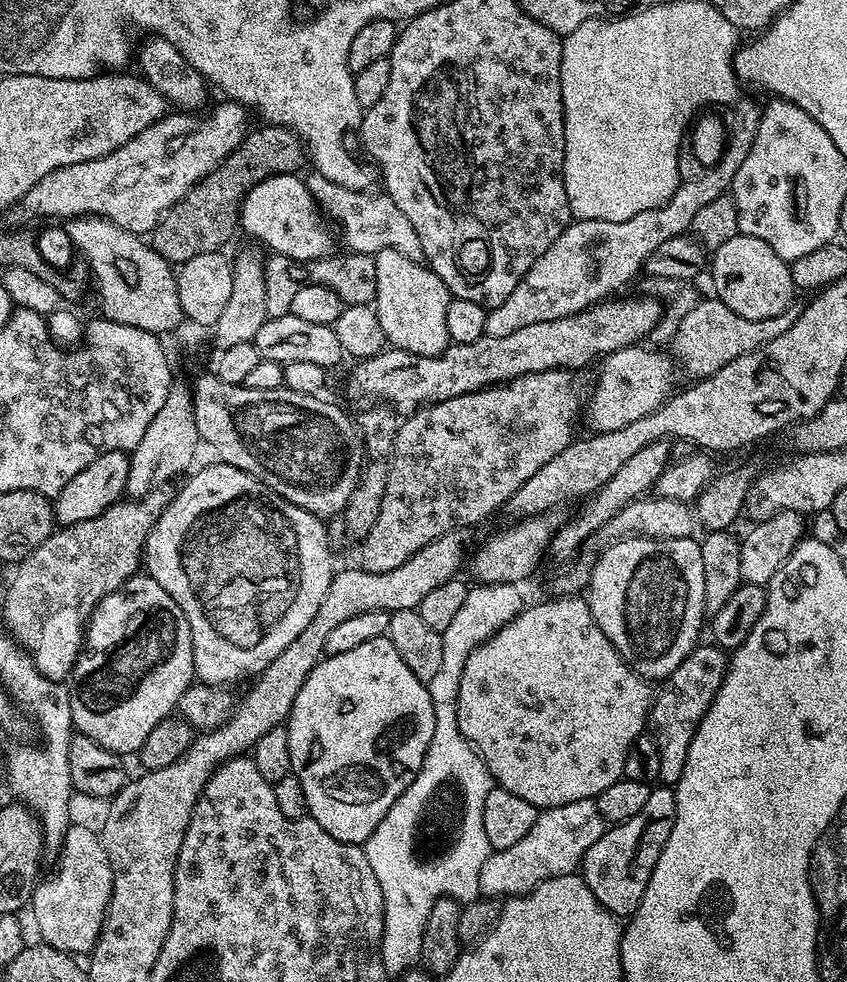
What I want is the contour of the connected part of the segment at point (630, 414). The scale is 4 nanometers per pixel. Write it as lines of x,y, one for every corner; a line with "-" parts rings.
632,344
629,348
623,348
617,352
612,352
599,361
600,373
596,376
596,385
592,388
592,397
587,397
586,412
588,408
588,424
593,433
609,432
619,430
621,426
630,426
630,422
638,422
638,418
646,418
655,408
660,407
670,395
668,387
672,384
678,368
673,357
664,350
654,350
644,348
640,344

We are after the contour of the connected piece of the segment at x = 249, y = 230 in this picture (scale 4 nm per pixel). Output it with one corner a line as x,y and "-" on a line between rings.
287,172
281,176
267,176
253,186
240,203
239,227
248,235
261,240
258,242
269,253
277,256
295,260
317,260
333,255
335,248
332,247
338,244
337,237
329,221
317,208
307,183
298,177
299,175

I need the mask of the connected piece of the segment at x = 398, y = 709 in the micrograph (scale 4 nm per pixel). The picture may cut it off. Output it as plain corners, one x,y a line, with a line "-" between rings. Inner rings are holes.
387,635
378,638
370,638
370,642
362,642
362,646
354,646
354,650
346,650
346,654
325,655
318,664
310,670
298,696
294,699
293,708
288,714
286,721
288,737
290,738
290,762
292,763
291,775
297,776
302,782
302,790
306,793
306,806
308,807
308,816
326,830
338,842
347,844
364,845
374,834
378,822
386,816
386,810
394,804
397,798
410,786
422,766
426,756
426,750
430,746
430,738
434,738
434,702
430,698
430,690
421,680
414,678
410,671
410,666
402,662
398,650
394,650
394,642
388,640

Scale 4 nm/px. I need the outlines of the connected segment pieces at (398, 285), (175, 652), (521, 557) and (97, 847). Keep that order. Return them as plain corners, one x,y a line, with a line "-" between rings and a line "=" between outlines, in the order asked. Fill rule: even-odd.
387,248
377,252
375,258
374,307
388,344
397,352
409,352
415,356
441,356
450,343
446,334
446,306
450,293
442,278
438,278
438,274
434,274
427,263
406,258
406,254
398,254
398,250
=
134,575
119,590
100,599
88,618
82,651
68,684
75,731
121,758
127,757
127,752
139,753
146,734
177,711
182,694
194,683
195,674
192,635
186,614
182,614
178,602
174,602
152,576
=
545,514
543,516
525,516
515,522
508,522
505,528
500,528
497,532
492,532
476,548
476,553
471,553
470,568
472,564
473,581
481,584
515,584
519,585
520,580
524,580
540,564
540,559
546,556
552,543
552,536
558,527
558,520
555,515
=
82,824
69,825
66,838
59,853
60,861
56,864
56,873
47,880
41,879
32,892
30,913
36,919
36,928
40,931
39,939
59,952
69,954
91,953
92,947
98,942
104,915
112,893
112,867
110,858
102,844
101,835

